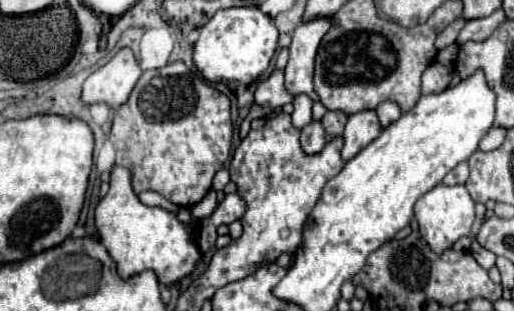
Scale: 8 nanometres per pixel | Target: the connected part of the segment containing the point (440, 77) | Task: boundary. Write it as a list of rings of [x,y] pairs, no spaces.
[[[433,63],[423,73],[421,91],[423,93],[439,93],[441,89],[449,87],[449,81],[451,81],[451,69],[447,69],[441,63]]]

